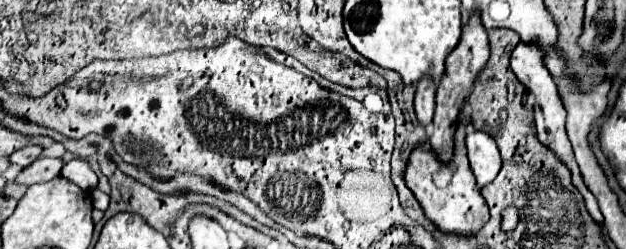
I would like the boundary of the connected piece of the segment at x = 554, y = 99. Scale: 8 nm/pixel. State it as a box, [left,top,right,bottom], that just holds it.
[511,45,603,229]

